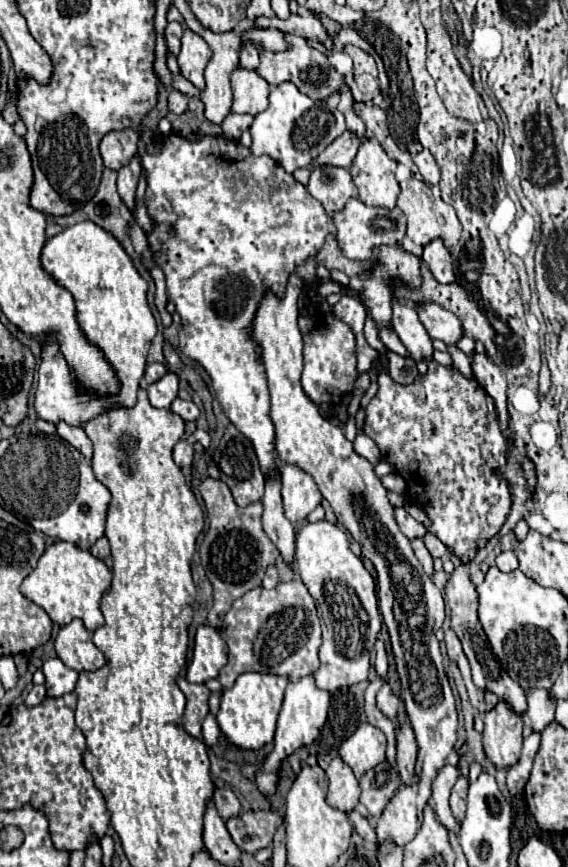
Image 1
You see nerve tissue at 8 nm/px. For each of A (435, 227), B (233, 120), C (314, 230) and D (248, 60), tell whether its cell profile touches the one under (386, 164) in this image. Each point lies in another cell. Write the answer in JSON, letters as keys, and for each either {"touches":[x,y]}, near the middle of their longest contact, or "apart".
{"A":{"touches":[398,194]},"B":"apart","C":"apart","D":"apart"}

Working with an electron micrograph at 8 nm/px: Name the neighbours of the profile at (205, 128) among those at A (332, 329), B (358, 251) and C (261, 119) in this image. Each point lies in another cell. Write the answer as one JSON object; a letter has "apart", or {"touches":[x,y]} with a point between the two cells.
{"A":"apart","B":"apart","C":"apart"}

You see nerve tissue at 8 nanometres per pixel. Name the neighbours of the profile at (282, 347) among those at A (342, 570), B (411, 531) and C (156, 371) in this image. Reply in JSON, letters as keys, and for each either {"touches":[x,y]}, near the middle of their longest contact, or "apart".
{"A":{"touches":[377,605]},"B":{"touches":[399,527]},"C":"apart"}

